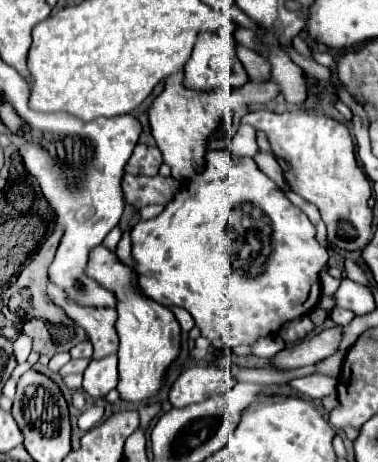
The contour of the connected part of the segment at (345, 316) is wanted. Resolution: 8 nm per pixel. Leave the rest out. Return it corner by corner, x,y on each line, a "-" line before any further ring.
335,308
329,318
331,318
335,324
339,324
339,326
347,326
347,324
355,318
355,314
353,314
351,310
345,310
345,308

